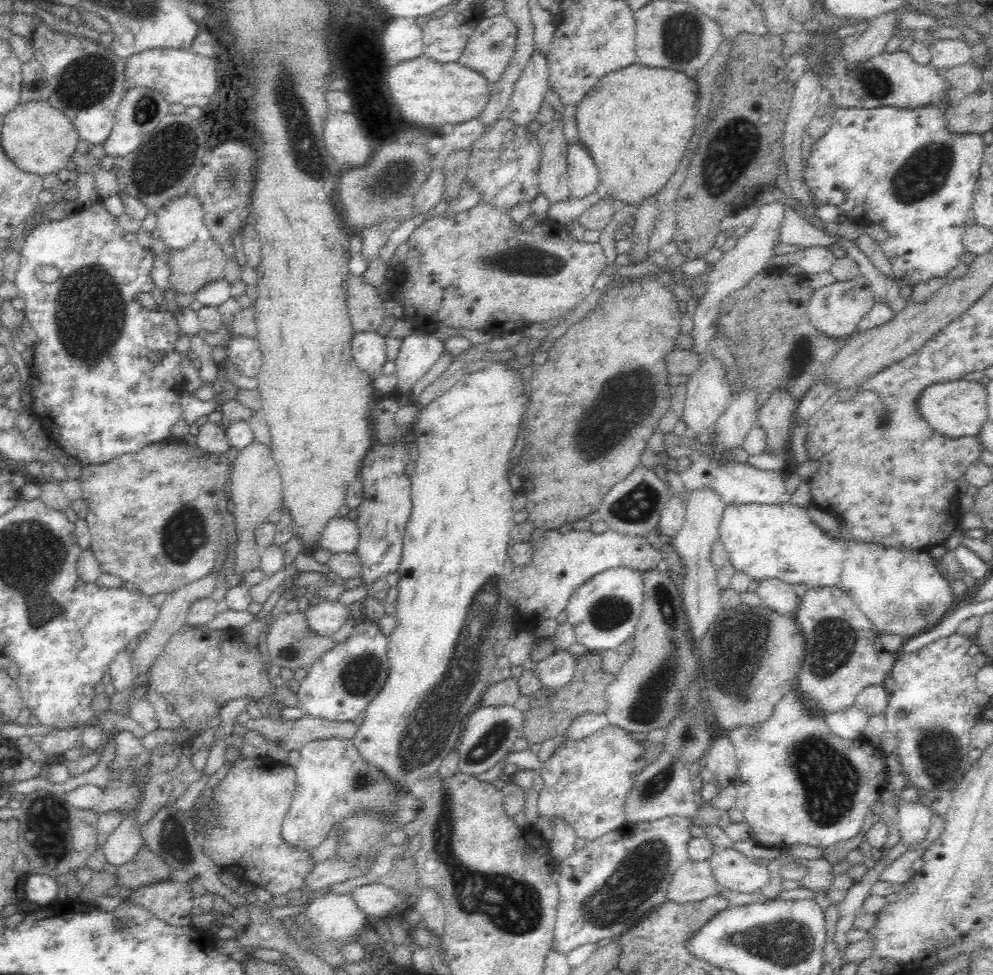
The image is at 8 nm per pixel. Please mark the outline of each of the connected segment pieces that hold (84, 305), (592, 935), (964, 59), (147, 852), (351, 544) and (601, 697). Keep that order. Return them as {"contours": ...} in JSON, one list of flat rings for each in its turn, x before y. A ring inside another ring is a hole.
{"contours":[[[103,202,92,204,90,208,78,210,69,218,63,220,52,220,49,223,40,225,33,230,31,235,28,235,23,242,20,258,20,267,16,274,14,284,17,287,17,298,22,299,26,307,22,311,25,318,30,322,32,330,36,334,37,341,33,348,33,362,30,366,30,376,32,376,31,393,32,393,32,416,38,416,40,422,48,428,50,438,54,438,53,443,58,444,60,449,76,458,84,465,97,465,108,462,117,456,140,452,145,446,152,445,155,442,160,442,165,438,172,437,171,428,179,420,183,418,182,407,180,407,180,396,184,391,184,378,180,372,180,362,182,362,181,353,176,351,176,341,182,336,179,332,179,327,175,316,168,310,163,310,164,296,163,292,156,287,152,281,151,271,153,270,153,261,155,254,149,247,140,246,137,240,137,229,134,231,125,231,118,223,118,217,111,215,106,210],[51,265,55,266,60,271,60,278,56,282,47,284,36,278,35,273,37,266],[140,293,150,293,156,303,158,310,146,310,136,302,136,296],[150,352,159,352,160,360,151,361,148,354]],[[672,815,658,820,622,825,600,838,588,841,558,864,561,871,559,902,555,922,553,945,558,952,570,952,574,948,616,937,634,928,638,921,657,906,666,902,672,876,682,864,689,861,688,841,692,838,688,826,693,824,686,817]],[[940,38,930,45,931,59,928,65,943,76,948,69,971,62,971,47,966,41]],[[144,845,140,846,140,850,136,852,136,858,134,858,130,868,121,870,117,876,119,886,135,890,140,886,172,881,174,869,168,867,164,859],[137,867,140,867,139,871,133,870]],[[336,517,328,521,322,532,319,548,334,554,354,553,360,543,360,529,355,521,346,517]],[[598,652,582,655,575,670,575,676,563,687,555,689,553,699,547,707,531,708,525,711,524,739,531,746,543,743,547,739,564,736,576,716,586,712,602,714,607,709,606,687,615,679,615,675,603,670,603,660]]]}

